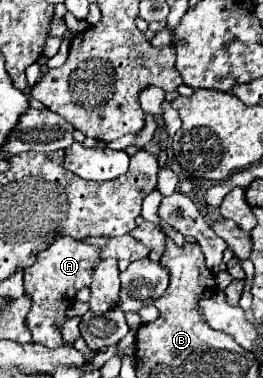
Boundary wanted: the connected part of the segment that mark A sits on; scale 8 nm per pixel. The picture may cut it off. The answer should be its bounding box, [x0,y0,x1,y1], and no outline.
[24,237,100,347]

